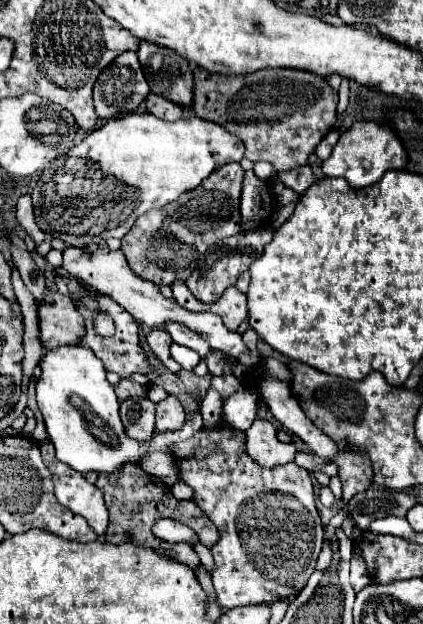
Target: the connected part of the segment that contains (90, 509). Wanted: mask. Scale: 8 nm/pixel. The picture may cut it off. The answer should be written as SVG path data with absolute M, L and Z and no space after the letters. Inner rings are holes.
M42 441L40 451L42 461L52 473L58 501L72 513L82 515L98 535L104 535L108 527L108 511L104 505L102 491L98 491L96 485L88 483L82 473L70 469L68 465L62 465L54 457L54 445L50 445L50 441Z

